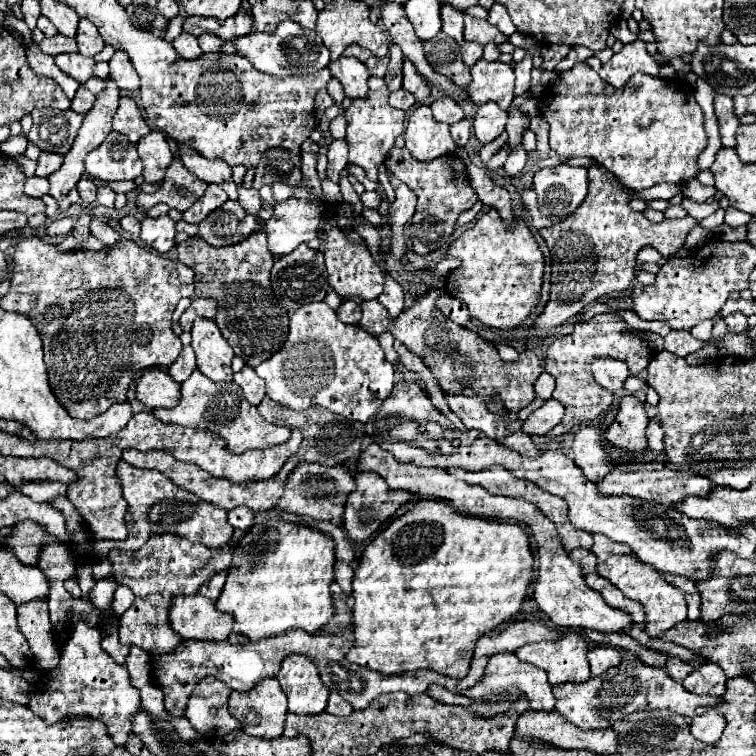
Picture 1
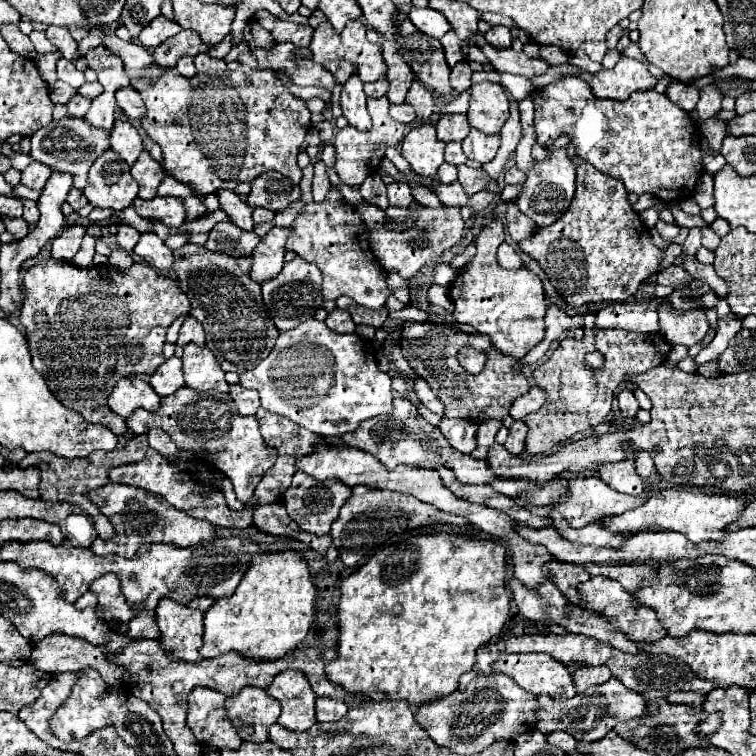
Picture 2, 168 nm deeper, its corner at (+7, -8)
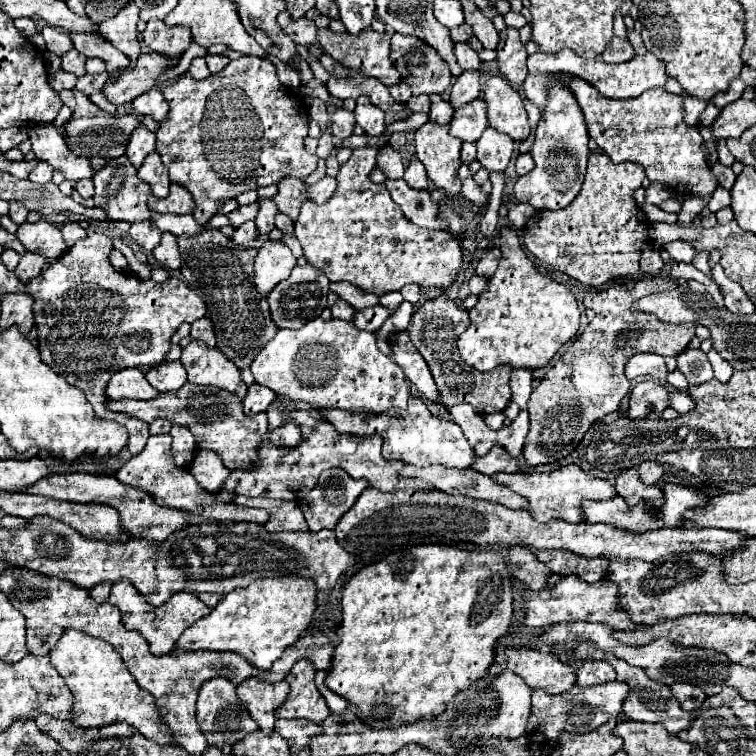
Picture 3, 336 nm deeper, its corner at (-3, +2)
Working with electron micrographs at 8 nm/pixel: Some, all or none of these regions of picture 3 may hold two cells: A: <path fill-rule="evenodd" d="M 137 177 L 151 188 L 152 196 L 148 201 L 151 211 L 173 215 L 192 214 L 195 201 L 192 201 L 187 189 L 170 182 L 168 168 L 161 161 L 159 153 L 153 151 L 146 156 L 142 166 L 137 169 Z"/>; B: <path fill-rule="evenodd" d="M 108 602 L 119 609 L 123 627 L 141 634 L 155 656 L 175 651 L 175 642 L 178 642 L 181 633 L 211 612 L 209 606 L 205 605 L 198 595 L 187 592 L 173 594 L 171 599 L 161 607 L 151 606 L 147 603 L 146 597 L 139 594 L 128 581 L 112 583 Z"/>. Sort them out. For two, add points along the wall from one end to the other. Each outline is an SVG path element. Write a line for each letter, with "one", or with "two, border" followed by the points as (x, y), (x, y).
A: two, border (172, 183), (166, 196), (156, 197), (152, 195)
B: one

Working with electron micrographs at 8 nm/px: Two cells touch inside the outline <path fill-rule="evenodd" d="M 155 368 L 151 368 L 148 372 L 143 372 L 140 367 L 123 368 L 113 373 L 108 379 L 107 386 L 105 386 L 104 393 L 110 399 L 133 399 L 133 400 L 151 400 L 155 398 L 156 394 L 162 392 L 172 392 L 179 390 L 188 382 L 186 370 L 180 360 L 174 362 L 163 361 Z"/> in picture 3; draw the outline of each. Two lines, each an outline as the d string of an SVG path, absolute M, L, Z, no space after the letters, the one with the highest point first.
M180 360L174 362L163 361L155 368L144 372L144 378L157 392L172 392L179 390L188 382L186 370Z
M140 367L123 368L113 373L108 379L104 393L110 399L151 400L157 392L144 378Z

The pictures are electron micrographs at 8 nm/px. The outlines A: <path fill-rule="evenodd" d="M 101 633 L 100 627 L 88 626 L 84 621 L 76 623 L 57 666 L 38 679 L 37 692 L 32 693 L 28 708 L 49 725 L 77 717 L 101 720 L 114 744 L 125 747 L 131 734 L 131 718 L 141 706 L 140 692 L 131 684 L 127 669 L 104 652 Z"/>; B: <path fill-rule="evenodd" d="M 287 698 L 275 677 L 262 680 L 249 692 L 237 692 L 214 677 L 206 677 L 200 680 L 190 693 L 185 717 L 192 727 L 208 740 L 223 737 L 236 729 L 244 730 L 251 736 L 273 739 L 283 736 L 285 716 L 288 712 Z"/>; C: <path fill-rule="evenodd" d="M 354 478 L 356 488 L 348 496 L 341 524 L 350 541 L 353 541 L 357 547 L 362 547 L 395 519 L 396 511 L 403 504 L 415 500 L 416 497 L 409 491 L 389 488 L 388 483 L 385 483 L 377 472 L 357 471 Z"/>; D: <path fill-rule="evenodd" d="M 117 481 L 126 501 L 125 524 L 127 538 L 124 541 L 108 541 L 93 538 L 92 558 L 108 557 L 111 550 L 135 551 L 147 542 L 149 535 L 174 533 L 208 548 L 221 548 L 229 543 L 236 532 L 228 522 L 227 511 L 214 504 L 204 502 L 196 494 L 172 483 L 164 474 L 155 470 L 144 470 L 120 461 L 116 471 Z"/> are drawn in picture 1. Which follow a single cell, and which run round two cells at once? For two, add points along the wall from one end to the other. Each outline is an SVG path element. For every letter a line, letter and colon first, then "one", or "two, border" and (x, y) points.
A: one
B: two, border (233, 690), (228, 696), (226, 705), (228, 711), (239, 722), (241, 728)
C: one
D: one

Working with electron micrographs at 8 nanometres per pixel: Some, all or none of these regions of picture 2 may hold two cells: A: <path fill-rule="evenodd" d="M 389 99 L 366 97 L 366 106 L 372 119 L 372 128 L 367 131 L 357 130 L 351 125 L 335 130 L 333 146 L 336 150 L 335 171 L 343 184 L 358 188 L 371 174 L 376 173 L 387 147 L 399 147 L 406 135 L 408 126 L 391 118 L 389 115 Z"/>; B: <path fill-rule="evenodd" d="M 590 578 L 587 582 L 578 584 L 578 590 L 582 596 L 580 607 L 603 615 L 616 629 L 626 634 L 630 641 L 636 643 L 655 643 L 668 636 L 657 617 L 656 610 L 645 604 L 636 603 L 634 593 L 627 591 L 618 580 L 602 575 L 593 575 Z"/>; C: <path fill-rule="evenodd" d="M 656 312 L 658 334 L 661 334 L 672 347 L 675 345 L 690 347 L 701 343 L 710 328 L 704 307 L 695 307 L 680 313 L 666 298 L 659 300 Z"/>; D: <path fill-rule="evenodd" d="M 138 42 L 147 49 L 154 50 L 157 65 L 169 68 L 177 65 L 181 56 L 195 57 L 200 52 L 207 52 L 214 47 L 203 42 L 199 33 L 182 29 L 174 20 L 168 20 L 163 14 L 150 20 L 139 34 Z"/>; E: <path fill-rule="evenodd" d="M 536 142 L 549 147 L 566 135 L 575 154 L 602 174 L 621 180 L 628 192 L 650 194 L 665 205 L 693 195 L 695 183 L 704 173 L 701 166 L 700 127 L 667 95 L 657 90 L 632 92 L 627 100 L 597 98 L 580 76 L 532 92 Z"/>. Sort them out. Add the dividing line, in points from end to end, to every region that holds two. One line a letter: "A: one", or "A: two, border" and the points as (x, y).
A: one
B: one
C: one
D: two, border (181, 28), (167, 38), (153, 49)
E: one

